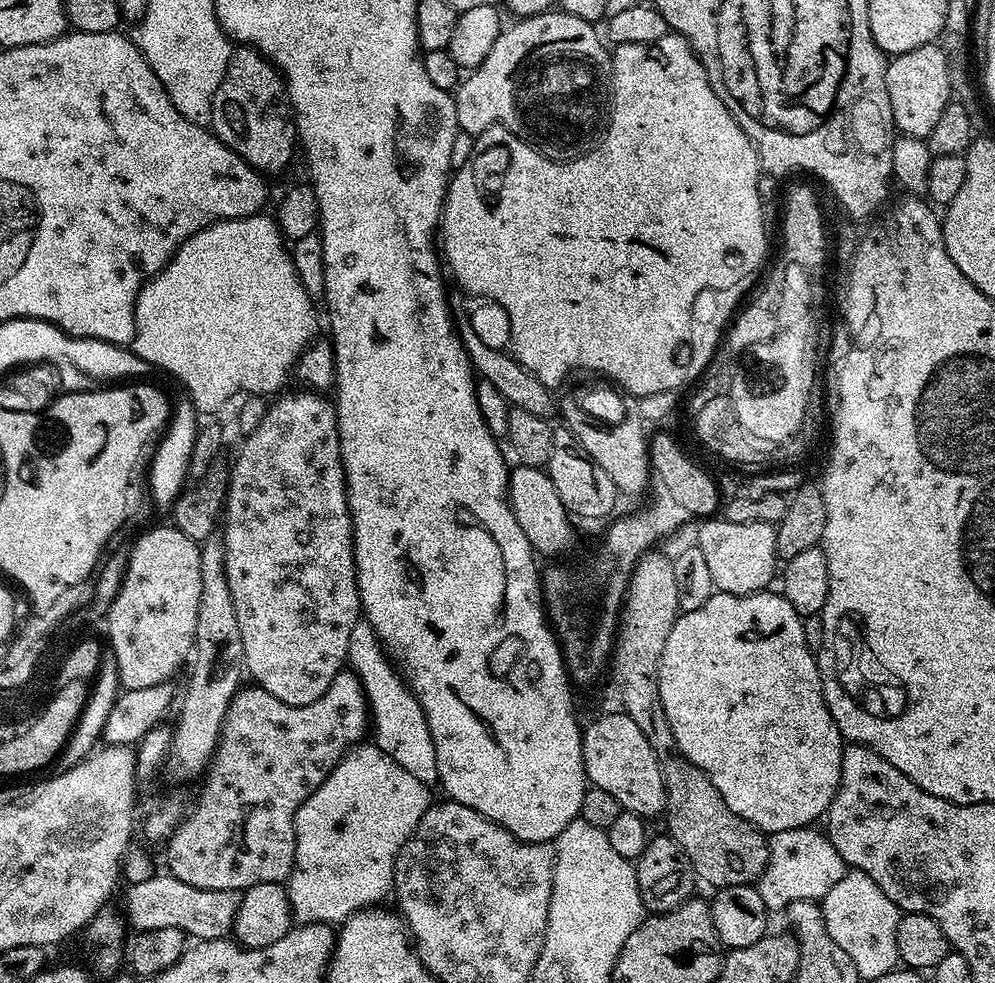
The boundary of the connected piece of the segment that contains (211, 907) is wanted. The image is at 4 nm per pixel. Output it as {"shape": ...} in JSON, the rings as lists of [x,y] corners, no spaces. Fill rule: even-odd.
{"shape":[[[155,874],[147,879],[146,882],[127,885],[126,890],[128,890],[128,893],[124,896],[122,912],[126,917],[127,923],[131,927],[133,924],[133,929],[136,932],[177,928],[184,932],[185,937],[195,938],[197,941],[223,940],[231,933],[234,926],[234,918],[238,914],[238,906],[240,905],[240,892],[235,892],[234,890],[202,890],[198,886],[186,886],[186,882],[178,882],[178,878],[174,878],[171,874],[163,875]]]}

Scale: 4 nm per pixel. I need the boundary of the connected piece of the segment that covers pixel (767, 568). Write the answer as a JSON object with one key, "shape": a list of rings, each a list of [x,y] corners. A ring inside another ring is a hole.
{"shape":[[[708,518],[699,525],[695,543],[702,550],[714,578],[722,592],[748,596],[769,587],[772,575],[778,572],[776,529],[766,522],[730,522],[723,518]],[[701,527],[701,528],[700,528]],[[777,564],[777,568],[776,568]]]}

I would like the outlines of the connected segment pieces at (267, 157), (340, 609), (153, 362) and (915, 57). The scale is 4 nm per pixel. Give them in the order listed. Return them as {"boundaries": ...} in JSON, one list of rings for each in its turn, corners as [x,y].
{"boundaries":[[[[240,46],[233,51],[226,74],[212,99],[210,128],[226,147],[238,153],[251,168],[261,174],[280,172],[291,162],[292,151],[297,151],[298,148],[298,137],[296,125],[290,115],[284,78],[255,48]]],[[[315,390],[302,391],[304,392],[285,391],[283,394],[277,395],[275,399],[269,403],[266,414],[258,426],[258,430],[247,433],[247,435],[243,437],[244,445],[241,446],[240,453],[236,456],[236,465],[231,465],[230,468],[228,497],[224,500],[224,511],[222,513],[222,528],[224,524],[222,539],[224,541],[224,549],[226,550],[226,582],[230,582],[230,595],[234,598],[234,615],[238,617],[238,630],[242,633],[242,650],[244,651],[243,667],[246,669],[247,675],[249,672],[249,674],[256,679],[253,681],[255,681],[259,687],[265,688],[270,694],[274,694],[274,698],[278,698],[278,702],[286,702],[290,706],[306,706],[310,702],[318,702],[318,698],[322,698],[322,694],[326,694],[330,682],[334,682],[336,675],[345,667],[348,659],[348,647],[350,646],[350,630],[354,630],[354,626],[362,616],[360,610],[360,591],[358,590],[358,582],[356,581],[354,546],[352,545],[352,515],[348,509],[348,485],[344,482],[344,463],[340,457],[340,435],[338,434],[338,426],[336,425],[336,410],[333,401],[329,399],[327,395],[321,394],[319,391]]],[[[264,215],[243,216],[237,220],[219,220],[218,223],[210,225],[208,228],[198,230],[190,239],[180,245],[172,261],[161,272],[144,281],[144,287],[141,288],[136,299],[136,333],[130,345],[131,351],[153,369],[161,368],[162,371],[169,372],[174,379],[181,380],[188,387],[185,388],[186,394],[192,399],[193,408],[200,414],[218,411],[235,392],[241,391],[240,393],[265,398],[279,393],[285,387],[283,384],[287,382],[288,376],[290,380],[293,375],[301,353],[318,336],[316,334],[316,308],[312,305],[314,297],[307,292],[306,287],[299,280],[299,274],[292,261],[292,253],[286,247],[286,241],[281,236],[275,219],[271,215]]],[[[939,43],[918,46],[918,50],[891,57],[886,70],[886,94],[890,98],[895,131],[906,136],[927,138],[938,118],[942,118],[942,110],[946,110],[950,103],[951,96],[948,95],[952,92],[952,79],[954,76],[948,67],[948,59]]]]}

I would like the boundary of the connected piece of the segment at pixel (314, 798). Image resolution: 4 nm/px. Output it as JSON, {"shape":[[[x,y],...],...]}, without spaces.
{"shape":[[[361,742],[348,749],[322,786],[318,786],[318,790],[314,790],[296,811],[296,849],[292,872],[286,881],[293,921],[297,925],[336,926],[363,908],[379,905],[383,901],[380,899],[393,891],[396,856],[414,834],[422,814],[426,814],[430,803],[428,792],[429,785],[418,782],[414,774],[402,770],[402,766],[398,766],[398,762],[394,762],[394,758],[387,756],[375,743]]]}

